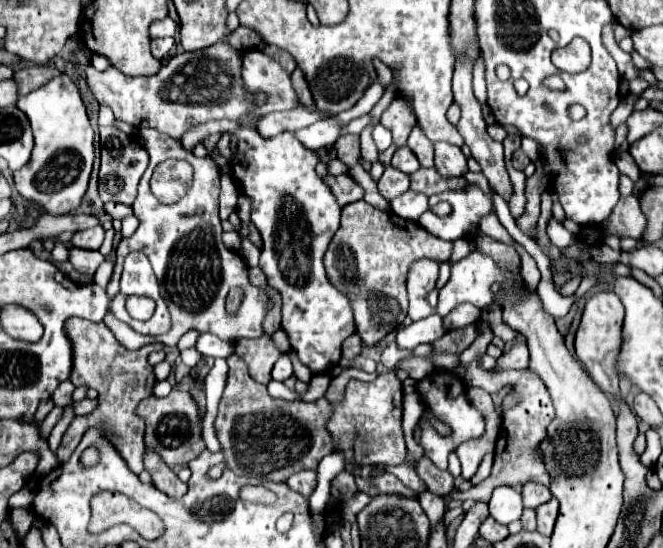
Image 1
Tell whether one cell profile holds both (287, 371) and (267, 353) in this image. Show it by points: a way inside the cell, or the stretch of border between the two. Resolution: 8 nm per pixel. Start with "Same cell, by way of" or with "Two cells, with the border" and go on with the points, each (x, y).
Two cells, with the border (272, 380), (273, 367), (275, 366), (275, 363), (281, 358), (282, 353)

